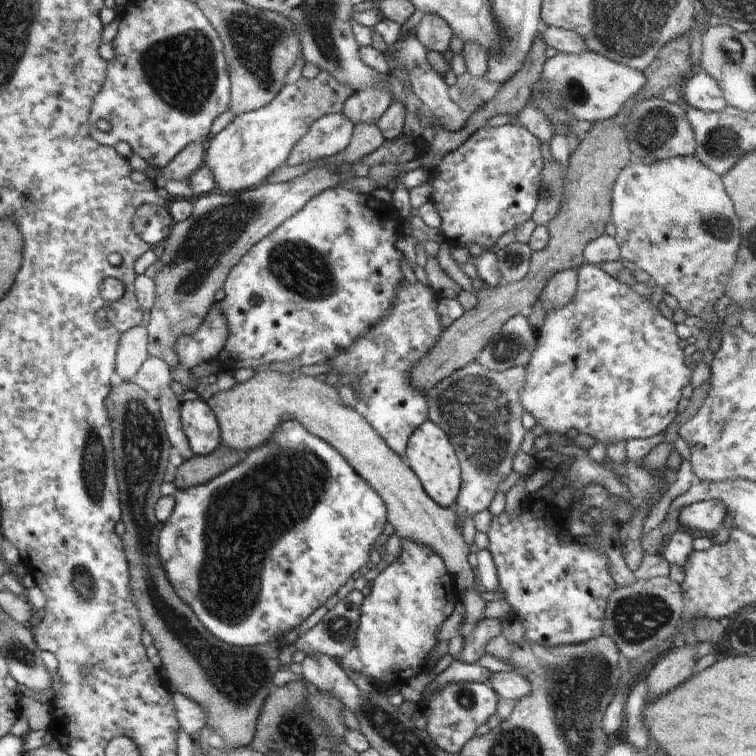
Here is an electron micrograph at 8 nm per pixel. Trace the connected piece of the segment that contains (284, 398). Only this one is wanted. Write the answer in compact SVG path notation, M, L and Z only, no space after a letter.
M300 367L292 372L266 369L256 372L249 380L236 383L226 390L216 390L215 395L206 402L216 415L221 430L222 444L235 451L247 452L255 449L273 436L286 416L292 416L293 420L302 424L310 434L331 444L380 495L387 508L387 522L394 526L395 533L404 541L419 543L429 551L434 551L444 561L446 570L450 573L461 594L460 602L464 605L465 615L460 625L460 634L462 637L469 637L479 622L486 618L485 606L488 602L484 601L480 597L480 593L474 589L474 585L477 583L476 572L471 560L470 547L464 541L461 533L462 526L459 527L457 521L457 510L451 507L441 507L426 494L420 479L408 466L406 459L386 444L386 441L370 426L358 408L344 404L338 395L338 390L333 387L333 381L320 381L318 377L301 374L299 370Z

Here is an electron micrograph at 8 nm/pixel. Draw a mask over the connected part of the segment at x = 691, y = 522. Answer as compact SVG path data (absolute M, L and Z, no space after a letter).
M720 501L693 502L681 507L675 521L675 527L696 530L696 532L714 532L721 528L726 516L726 507Z

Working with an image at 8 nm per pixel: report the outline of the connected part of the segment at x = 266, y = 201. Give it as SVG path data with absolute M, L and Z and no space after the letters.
M348 163L319 164L291 181L266 183L239 193L214 190L194 198L192 214L186 220L175 223L161 243L164 252L158 259L162 261L162 270L153 278L155 299L146 327L149 356L164 360L170 370L181 366L175 344L180 337L193 335L200 328L215 302L214 294L222 288L232 267L252 246L287 218L300 212L311 198L353 177L350 170L352 164Z

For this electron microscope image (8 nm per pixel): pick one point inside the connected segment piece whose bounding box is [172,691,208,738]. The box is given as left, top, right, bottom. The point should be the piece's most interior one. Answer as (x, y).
(192, 717)

